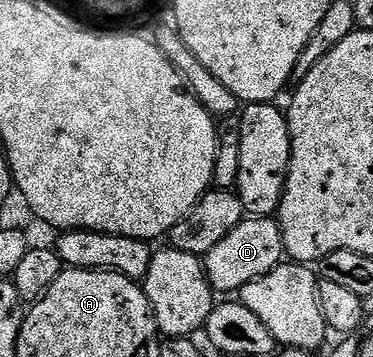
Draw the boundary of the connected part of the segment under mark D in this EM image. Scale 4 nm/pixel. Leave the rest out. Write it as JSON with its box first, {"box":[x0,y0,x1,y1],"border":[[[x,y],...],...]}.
{"box":[205,216,285,296],"border":[[[254,216],[244,217],[242,222],[217,244],[205,256],[207,267],[207,279],[211,282],[211,289],[220,295],[227,296],[232,292],[242,290],[245,284],[265,276],[275,266],[284,261],[285,251],[283,249],[283,230],[274,217],[256,218]]]}

